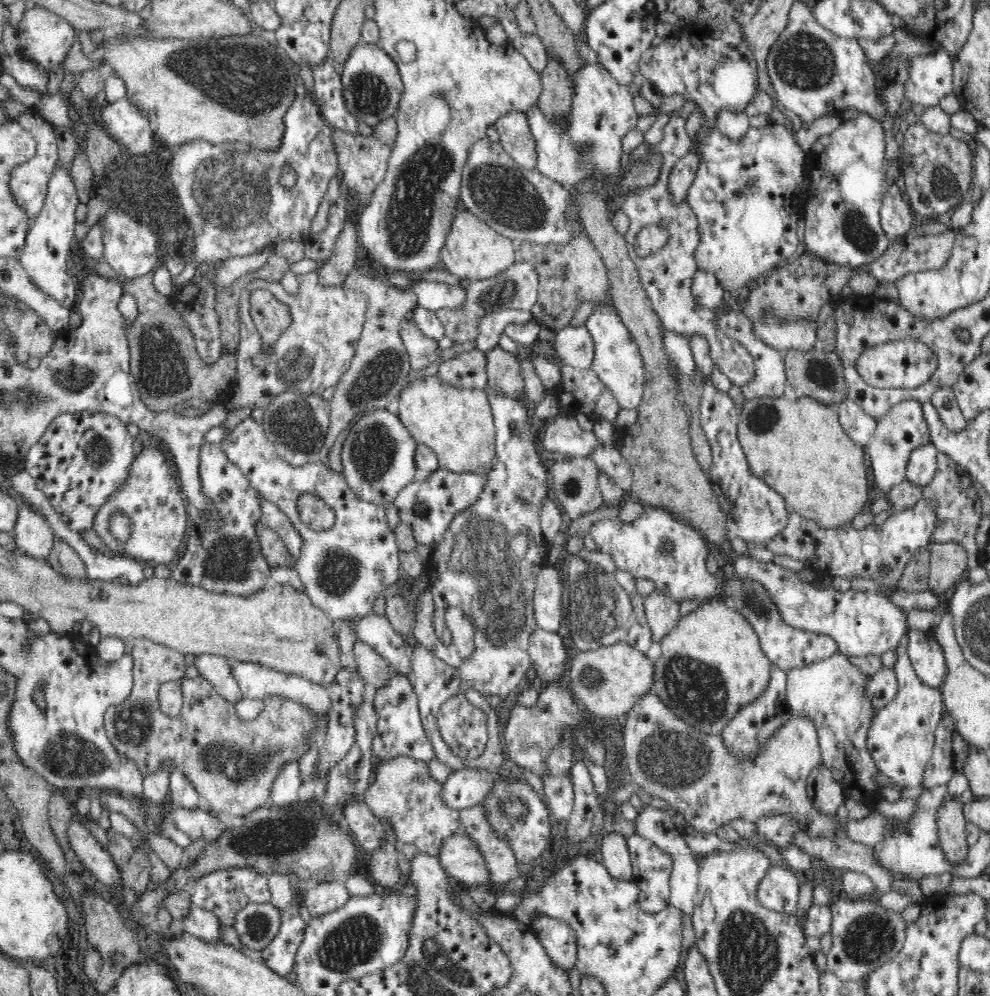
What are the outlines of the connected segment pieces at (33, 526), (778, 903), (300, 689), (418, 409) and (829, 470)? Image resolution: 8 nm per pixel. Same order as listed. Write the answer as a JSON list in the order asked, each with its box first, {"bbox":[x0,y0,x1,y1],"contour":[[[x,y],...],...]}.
[{"bbox":[12,499,55,559],"contour":[[[23,499],[18,501],[18,518],[12,530],[17,551],[34,559],[48,559],[54,546],[55,534],[43,515]]]},{"bbox":[756,866,801,916],"contour":[[[770,866],[756,886],[756,899],[770,910],[796,916],[801,879],[791,868]]]},{"bbox":[230,659,332,714],"contour":[[[234,659],[230,660],[230,665],[232,665],[232,670],[230,671],[232,671],[236,683],[238,683],[243,696],[246,698],[258,700],[263,699],[266,695],[281,695],[290,700],[300,701],[304,706],[309,706],[309,708],[315,710],[317,714],[326,714],[326,710],[332,708],[330,705],[331,698],[328,695],[326,685],[314,683],[298,675],[276,671],[266,665],[252,661],[238,661]]]},{"bbox":[398,375,497,475],"contour":[[[434,375],[406,384],[398,397],[399,419],[417,444],[425,444],[437,454],[437,468],[476,475],[492,470],[497,455],[496,429],[486,389],[453,388]]]},{"bbox":[739,397,868,528],"contour":[[[785,397],[745,399],[739,411],[739,443],[755,473],[772,489],[784,497],[791,512],[816,521],[822,528],[840,527],[852,522],[868,504],[868,470],[863,447],[847,435],[839,421],[839,413],[828,404],[810,397],[790,402]]]}]

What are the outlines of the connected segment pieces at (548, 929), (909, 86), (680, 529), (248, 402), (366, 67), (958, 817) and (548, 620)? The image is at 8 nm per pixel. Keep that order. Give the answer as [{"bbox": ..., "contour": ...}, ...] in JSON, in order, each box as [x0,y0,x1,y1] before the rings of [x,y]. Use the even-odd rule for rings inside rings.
[{"bbox":[529,915,577,970],"contour":[[[534,915],[529,923],[554,963],[566,970],[574,968],[577,959],[576,931],[563,920],[548,915]]]},{"bbox":[906,50,953,106],"contour":[[[933,50],[926,56],[915,56],[910,66],[910,79],[906,84],[906,98],[911,104],[936,106],[940,98],[953,89],[951,55],[944,50]]]},{"bbox":[589,507,720,602],"contour":[[[645,507],[639,518],[634,522],[615,520],[598,520],[589,529],[589,535],[596,543],[596,550],[612,556],[616,568],[630,571],[634,578],[648,578],[655,584],[656,592],[668,594],[673,602],[681,602],[684,598],[701,598],[704,602],[719,598],[720,576],[713,575],[706,567],[707,555],[710,551],[704,543],[704,537],[686,522],[676,521],[664,509]]]},{"bbox":[224,272,367,410],"contour":[[[317,272],[297,276],[298,294],[288,294],[287,287],[281,282],[268,282],[266,280],[246,281],[244,290],[240,291],[241,298],[238,301],[238,320],[240,327],[239,346],[236,350],[237,377],[234,382],[232,394],[224,398],[224,405],[230,410],[234,408],[267,408],[276,396],[284,392],[298,391],[304,395],[320,395],[324,390],[335,387],[340,378],[349,371],[352,358],[355,355],[357,342],[360,340],[364,322],[367,320],[367,294],[342,286],[342,288],[327,288],[320,285]],[[264,289],[270,292],[276,300],[286,304],[290,308],[292,324],[278,336],[278,340],[272,344],[270,350],[264,349],[264,341],[254,324],[250,313],[250,298],[255,291]]]},{"bbox":[341,42,403,127],"contour":[[[361,42],[352,50],[341,74],[344,102],[350,114],[358,122],[374,127],[394,116],[403,92],[403,82],[394,59],[376,44]]]},{"bbox":[936,795,969,868],"contour":[[[946,795],[936,816],[937,835],[946,863],[958,868],[967,862],[969,846],[966,842],[966,818],[958,797]]]},{"bbox":[533,566,563,633],"contour":[[[555,566],[541,568],[533,589],[533,615],[538,628],[554,633],[563,631],[562,591]]]}]

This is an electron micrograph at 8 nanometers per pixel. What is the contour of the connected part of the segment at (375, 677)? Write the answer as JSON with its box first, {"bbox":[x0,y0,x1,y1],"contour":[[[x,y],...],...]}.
{"bbox":[353,640,392,691],"contour":[[[358,640],[353,646],[353,655],[354,667],[372,691],[388,682],[392,674],[391,666],[370,645]]]}

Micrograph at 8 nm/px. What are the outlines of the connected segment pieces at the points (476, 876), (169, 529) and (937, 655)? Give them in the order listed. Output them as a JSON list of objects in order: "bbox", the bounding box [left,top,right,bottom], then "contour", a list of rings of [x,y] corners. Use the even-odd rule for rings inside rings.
[{"bbox":[437,834,492,888],"contour":[[[454,834],[448,838],[437,858],[443,871],[463,886],[488,888],[492,884],[487,856],[467,834]]]},{"bbox":[94,445,188,565],"contour":[[[142,445],[142,450],[135,456],[131,464],[130,480],[128,484],[110,496],[108,504],[100,508],[95,516],[94,525],[98,536],[103,543],[118,552],[122,556],[132,559],[141,558],[154,565],[168,564],[178,554],[180,542],[184,540],[184,528],[188,523],[184,498],[180,492],[179,484],[176,484],[176,476],[172,472],[172,464],[168,463],[168,456],[160,446]],[[122,511],[132,521],[132,532],[126,542],[120,542],[111,536],[107,529],[109,518],[116,512]]]},{"bbox":[907,629,947,688],"contour":[[[908,629],[907,653],[918,678],[932,688],[940,688],[947,675],[943,647],[933,631]]]}]

